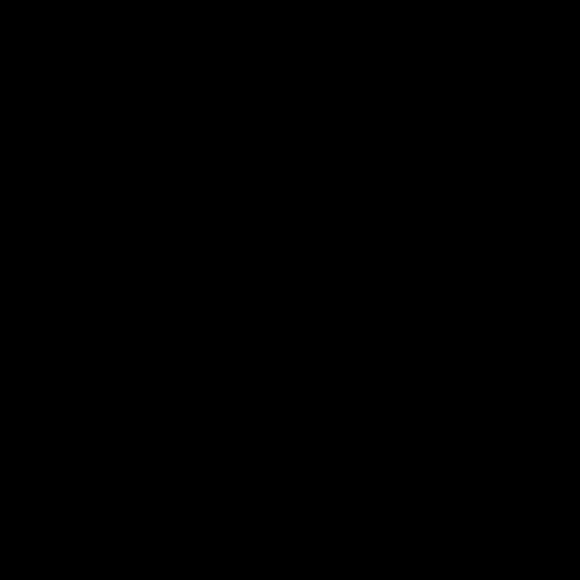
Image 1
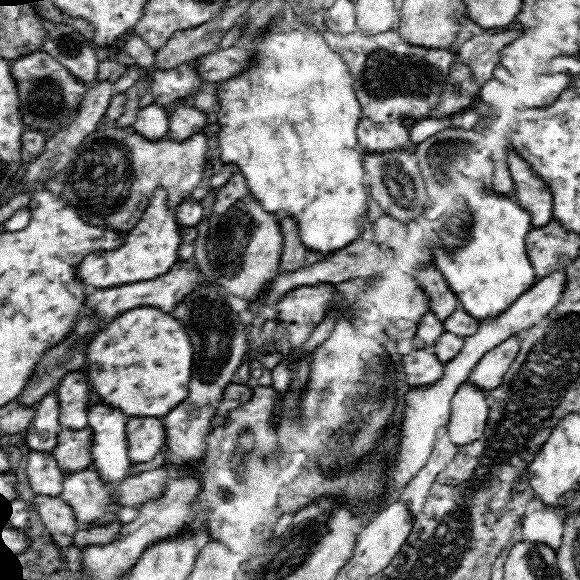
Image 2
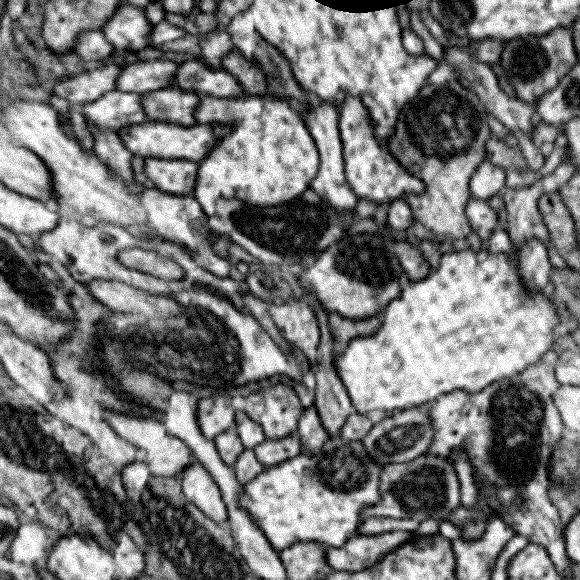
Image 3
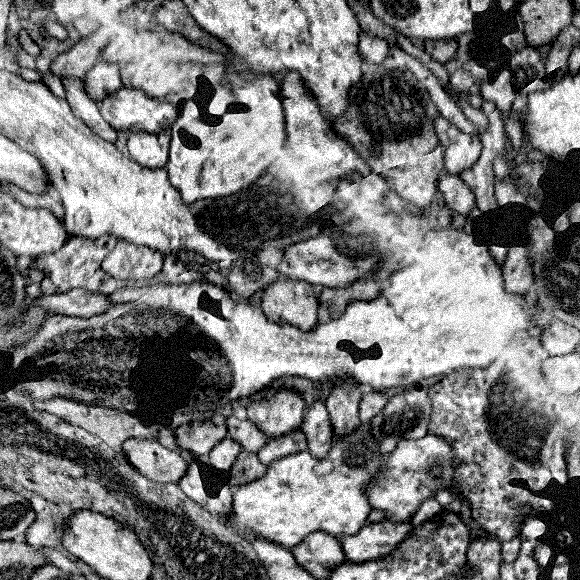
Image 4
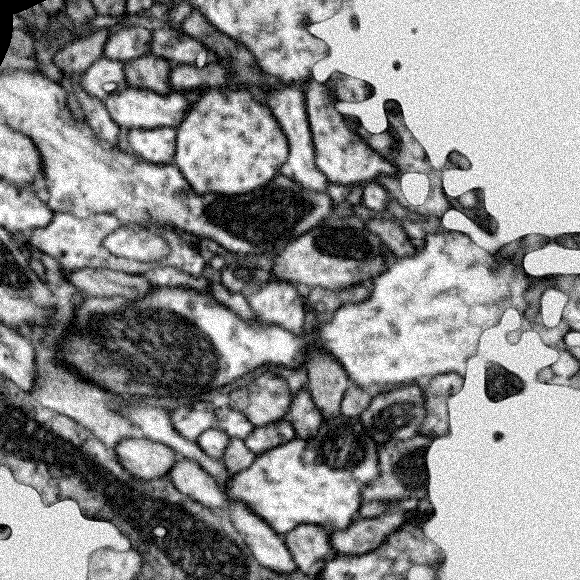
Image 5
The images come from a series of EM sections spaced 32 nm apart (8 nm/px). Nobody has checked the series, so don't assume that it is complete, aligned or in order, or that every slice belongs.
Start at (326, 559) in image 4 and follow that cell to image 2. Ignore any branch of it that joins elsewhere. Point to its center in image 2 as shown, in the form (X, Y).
(550, 248)

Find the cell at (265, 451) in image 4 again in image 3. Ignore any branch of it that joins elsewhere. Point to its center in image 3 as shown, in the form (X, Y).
(271, 452)

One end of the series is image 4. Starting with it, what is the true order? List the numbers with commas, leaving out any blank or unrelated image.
4, 5, 3, 2

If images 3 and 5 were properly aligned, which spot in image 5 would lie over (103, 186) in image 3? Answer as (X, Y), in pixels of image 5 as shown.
(95, 168)

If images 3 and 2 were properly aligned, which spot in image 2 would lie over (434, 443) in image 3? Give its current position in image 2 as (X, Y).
(408, 153)

